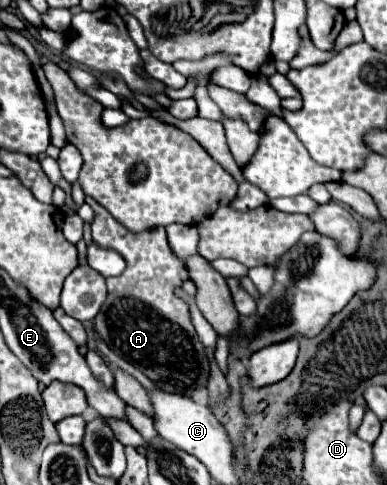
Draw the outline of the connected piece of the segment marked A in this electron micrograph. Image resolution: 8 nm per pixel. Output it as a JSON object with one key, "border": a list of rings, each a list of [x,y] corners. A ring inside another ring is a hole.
{"border":[[[86,198],[86,202],[96,214],[92,224],[94,242],[108,250],[120,250],[120,242],[124,242],[126,260],[126,270],[106,280],[108,300],[94,318],[94,330],[114,354],[124,356],[126,362],[146,374],[160,390],[194,396],[194,390],[206,388],[210,360],[190,320],[188,304],[176,296],[176,288],[182,288],[184,280],[190,280],[186,262],[172,252],[162,226],[146,230],[144,234],[132,234],[128,228],[120,226],[104,206],[98,206],[94,198]]]}

